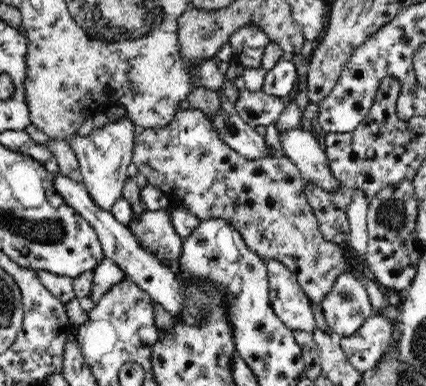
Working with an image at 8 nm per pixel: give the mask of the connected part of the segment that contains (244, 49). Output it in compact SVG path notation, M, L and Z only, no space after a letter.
M246 25L238 29L229 42L232 45L236 62L245 68L260 68L264 49L272 41L264 30Z

